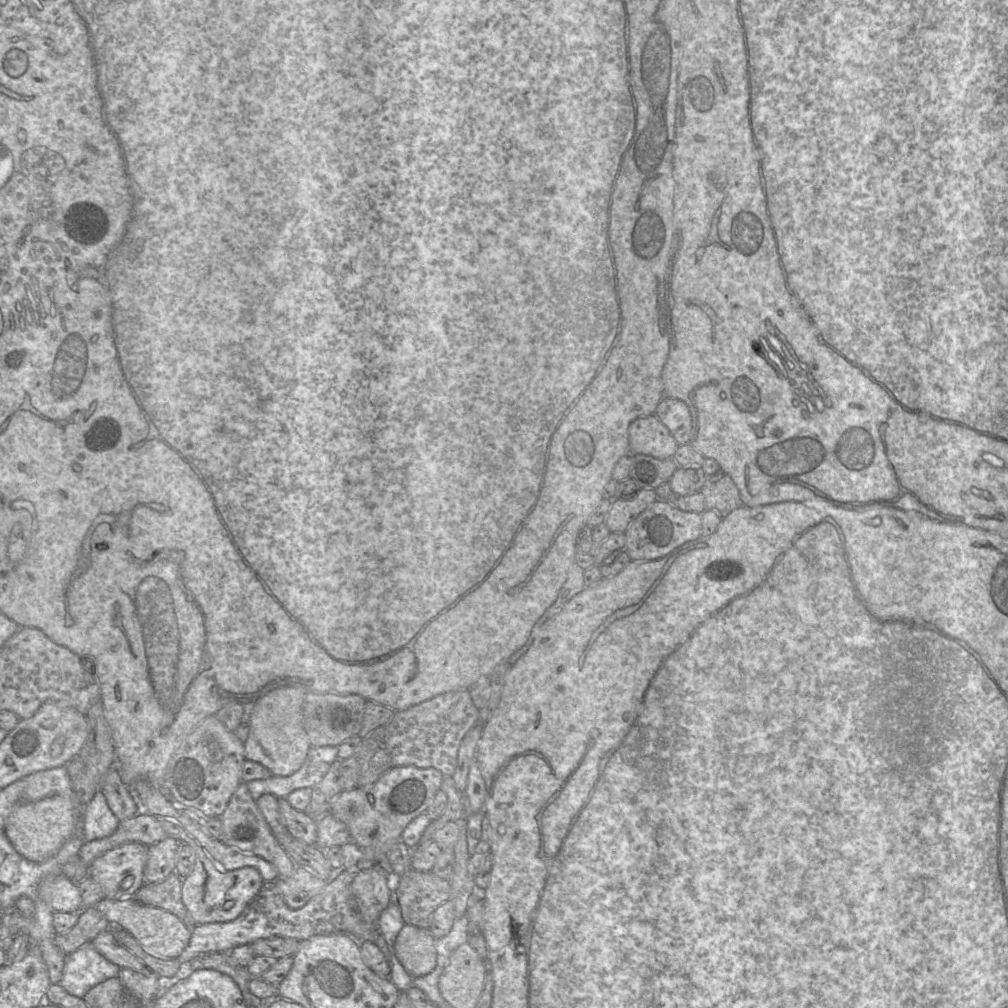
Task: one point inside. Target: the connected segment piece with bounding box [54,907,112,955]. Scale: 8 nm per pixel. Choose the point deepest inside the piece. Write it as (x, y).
(91, 922)

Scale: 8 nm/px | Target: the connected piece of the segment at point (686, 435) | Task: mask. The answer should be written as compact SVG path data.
M665 396L654 415L669 429L679 445L691 444L696 435L696 423L683 401Z

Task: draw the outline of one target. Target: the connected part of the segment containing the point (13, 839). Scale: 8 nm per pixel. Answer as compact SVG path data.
M53 795L36 802L17 804L5 821L4 832L15 850L31 862L54 855L79 829L80 807L74 798Z

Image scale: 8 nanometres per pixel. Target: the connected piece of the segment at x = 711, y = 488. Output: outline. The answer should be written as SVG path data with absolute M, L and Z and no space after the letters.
M723 471L707 475L699 492L704 496L705 509L713 510L722 517L743 506L739 489Z

